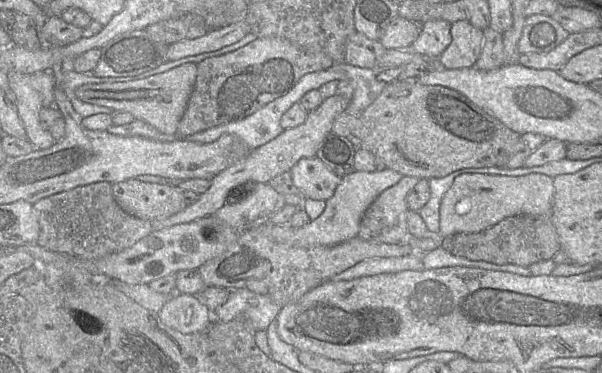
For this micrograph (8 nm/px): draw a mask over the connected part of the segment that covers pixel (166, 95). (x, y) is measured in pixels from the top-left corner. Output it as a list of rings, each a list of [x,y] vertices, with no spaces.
[[[185,63],[163,73],[115,83],[89,83],[76,89],[78,99],[104,106],[114,111],[125,111],[135,119],[145,121],[164,135],[172,138],[185,112],[188,100],[193,91],[197,74],[196,63]]]

